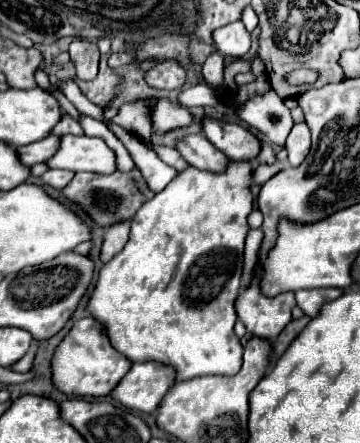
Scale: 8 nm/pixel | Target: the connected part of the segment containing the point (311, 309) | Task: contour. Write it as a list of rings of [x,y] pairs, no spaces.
[[[318,288],[318,290],[298,290],[296,302],[302,308],[302,312],[310,318],[318,316],[322,304],[332,302],[344,294],[342,288]]]

